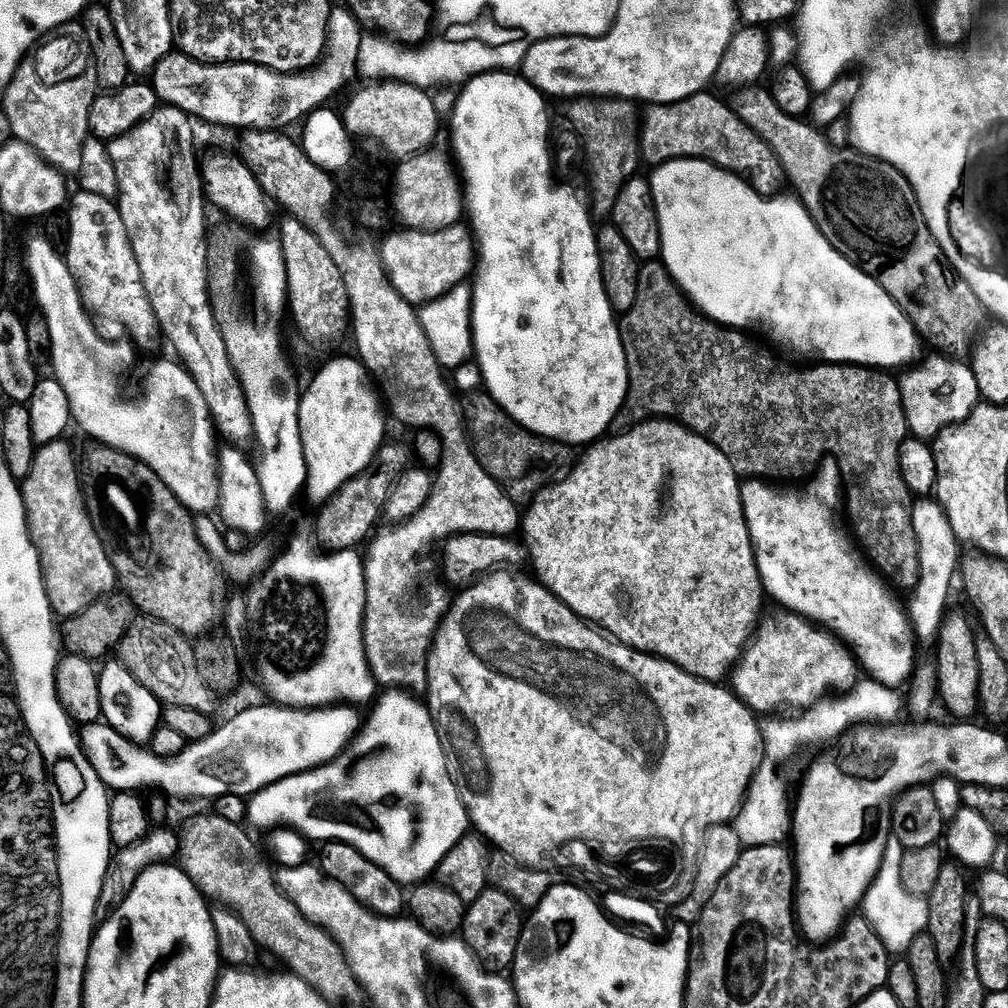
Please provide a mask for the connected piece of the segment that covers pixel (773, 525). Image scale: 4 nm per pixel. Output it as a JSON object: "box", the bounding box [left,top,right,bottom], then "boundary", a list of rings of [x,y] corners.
{"box":[740,459,918,690],"boundary":[[[825,459],[803,486],[773,486],[760,478],[748,478],[741,483],[740,493],[752,535],[752,546],[756,549],[756,565],[760,568],[760,577],[764,580],[767,595],[771,599],[773,596],[780,603],[777,605],[783,606],[787,611],[795,612],[805,620],[813,621],[835,633],[845,645],[854,649],[859,667],[863,671],[865,668],[868,671],[865,673],[871,679],[895,690],[902,689],[909,679],[908,684],[913,679],[912,671],[916,668],[916,644],[918,645],[913,623],[909,613],[903,607],[900,609],[899,602],[884,589],[885,581],[873,571],[869,561],[858,551],[853,537],[846,528],[844,533],[844,528],[840,525],[846,500],[842,495],[840,466],[835,459]]]}

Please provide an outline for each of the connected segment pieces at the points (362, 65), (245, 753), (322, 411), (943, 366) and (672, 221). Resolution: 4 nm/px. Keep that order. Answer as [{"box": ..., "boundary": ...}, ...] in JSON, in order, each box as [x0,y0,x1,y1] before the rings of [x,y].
[{"box":[357,16,492,90],"boundary":[[[484,16],[484,24],[481,24],[481,38],[470,39],[465,41],[462,46],[452,46],[448,48],[440,48],[438,50],[404,50],[400,48],[397,41],[378,35],[365,35],[362,39],[359,48],[357,73],[359,77],[366,79],[366,82],[395,82],[414,85],[416,88],[425,90],[432,89],[431,87],[446,80],[448,82],[461,83],[466,79],[474,76],[483,75],[486,72],[491,72],[492,64],[488,64],[488,56],[492,56],[492,20],[488,21],[488,16]]]},{"box":[168,702,362,798],"boundary":[[[272,702],[264,703],[258,709],[246,710],[233,721],[221,723],[205,740],[189,743],[192,752],[188,752],[188,756],[182,756],[184,760],[180,760],[176,768],[168,768],[168,788],[176,788],[176,784],[172,784],[172,776],[188,772],[188,768],[196,768],[196,772],[200,772],[200,760],[208,760],[208,772],[212,772],[212,780],[204,780],[204,788],[208,788],[208,792],[215,792],[218,798],[228,795],[251,798],[274,782],[284,780],[288,776],[297,776],[300,772],[310,772],[313,768],[329,764],[331,760],[336,759],[356,739],[362,727],[362,716],[360,720],[355,710],[357,709],[352,706],[297,710],[295,707],[277,706]]]},{"box":[300,358,385,504],"boundary":[[[336,358],[317,374],[301,395],[300,439],[307,462],[304,492],[312,501],[319,504],[330,501],[349,481],[368,468],[385,443],[382,402],[372,387],[371,375],[359,359]]]},{"box":[899,354,982,441],"boundary":[[[932,354],[928,358],[932,364],[921,363],[924,372],[920,372],[916,380],[909,380],[904,374],[899,377],[899,382],[909,433],[931,441],[946,429],[962,423],[981,403],[982,397],[975,374],[967,363],[944,354]]]},{"box":[650,160,894,362],"boundary":[[[672,160],[669,164],[659,165],[653,172],[656,173],[650,176],[650,183],[652,201],[656,203],[656,217],[660,219],[662,263],[685,297],[708,319],[733,330],[765,328],[768,332],[776,332],[778,343],[796,343],[800,348],[812,347],[820,355],[819,359],[824,362],[831,362],[836,356],[868,356],[868,340],[890,340],[890,334],[894,330],[892,324],[894,301],[890,298],[890,294],[886,294],[884,287],[871,274],[853,264],[820,233],[820,229],[810,222],[808,210],[803,204],[799,202],[791,204],[788,200],[763,200],[760,197],[763,195],[747,179],[707,162]]]}]

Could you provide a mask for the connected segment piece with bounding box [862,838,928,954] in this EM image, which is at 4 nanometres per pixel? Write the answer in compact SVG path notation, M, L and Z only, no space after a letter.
M889 839L884 855L883 866L875 883L869 889L862 905L866 919L888 948L889 953L907 953L912 943L928 931L928 900L923 895L916 895L903 885L901 872L906 849L895 840Z

